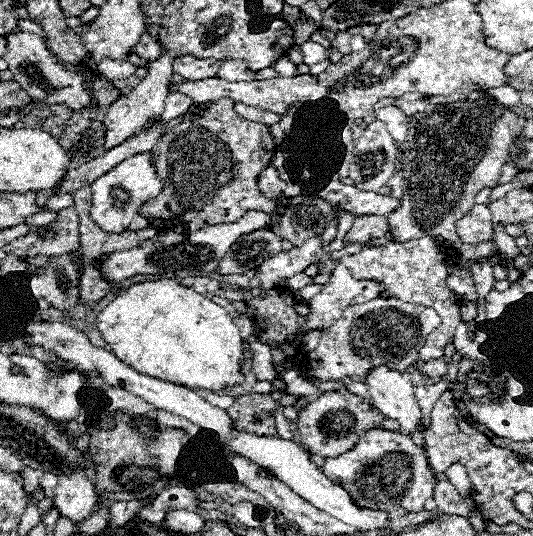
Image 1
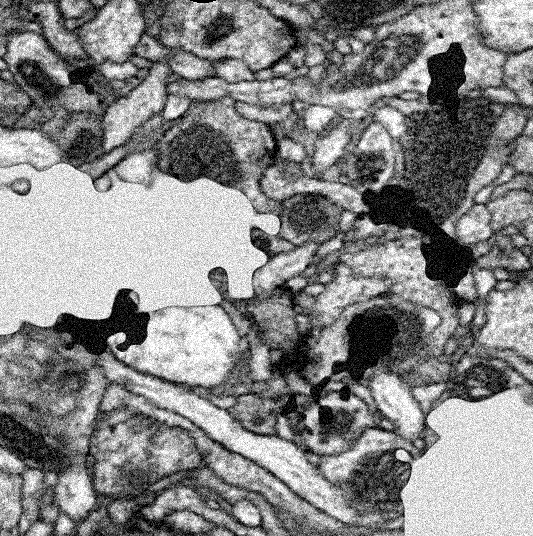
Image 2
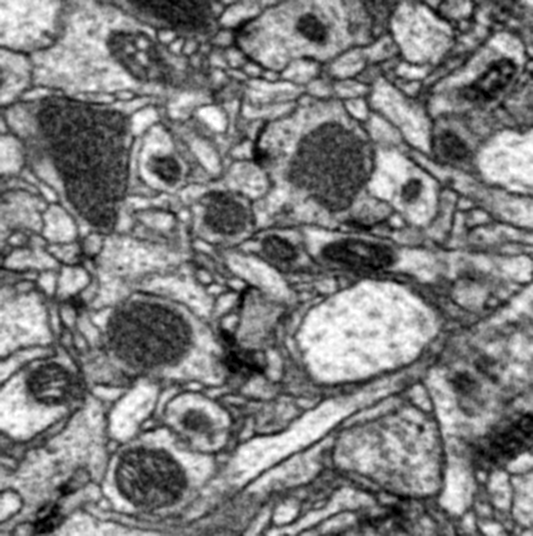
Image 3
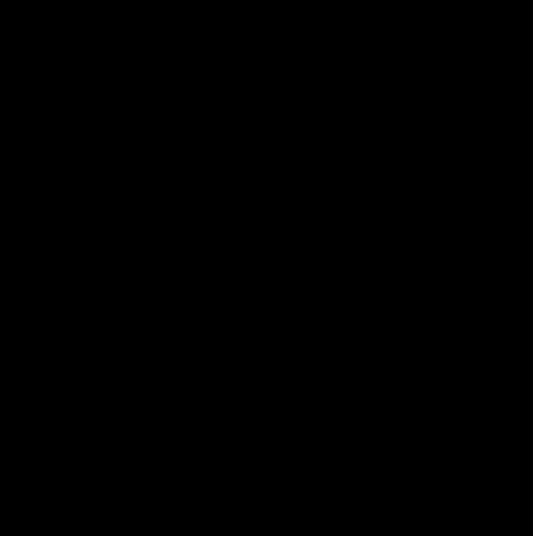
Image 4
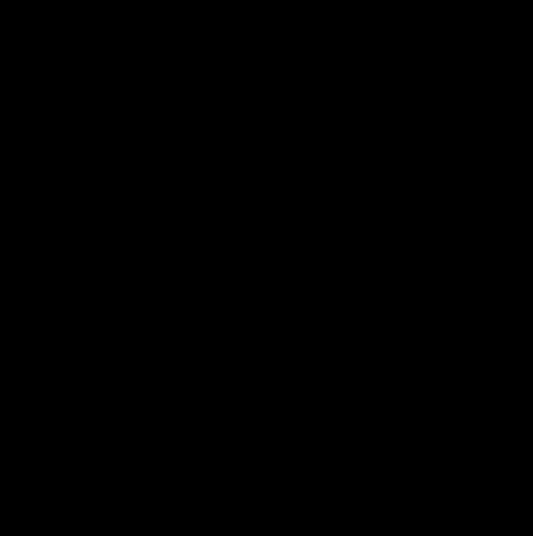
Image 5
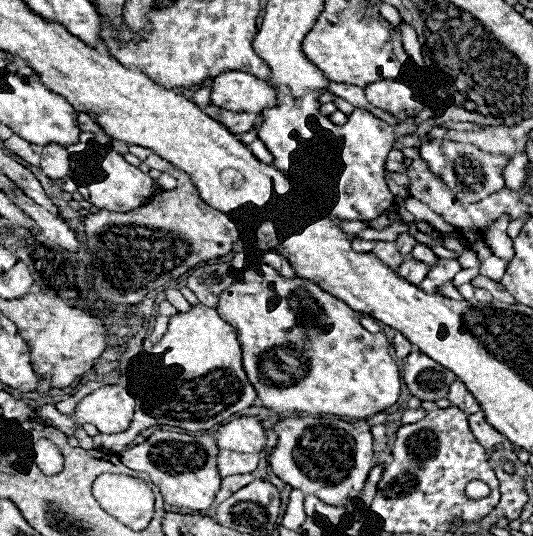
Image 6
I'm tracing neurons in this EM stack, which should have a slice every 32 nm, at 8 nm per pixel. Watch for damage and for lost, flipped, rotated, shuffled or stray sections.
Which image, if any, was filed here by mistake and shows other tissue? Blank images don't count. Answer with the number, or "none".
6

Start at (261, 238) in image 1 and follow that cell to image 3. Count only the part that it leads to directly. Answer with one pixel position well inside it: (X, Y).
(284, 248)

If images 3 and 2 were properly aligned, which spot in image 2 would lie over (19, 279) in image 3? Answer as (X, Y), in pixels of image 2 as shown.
(513, 279)

